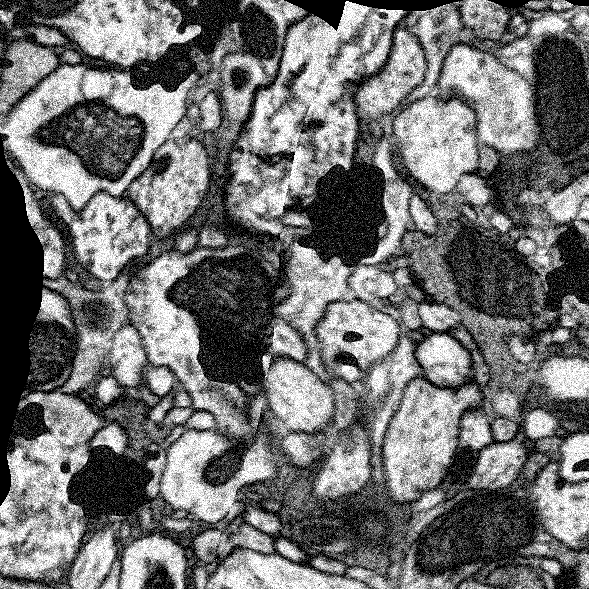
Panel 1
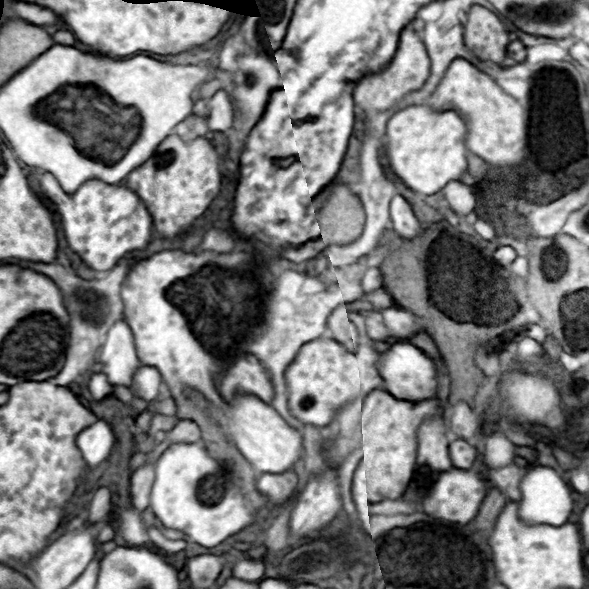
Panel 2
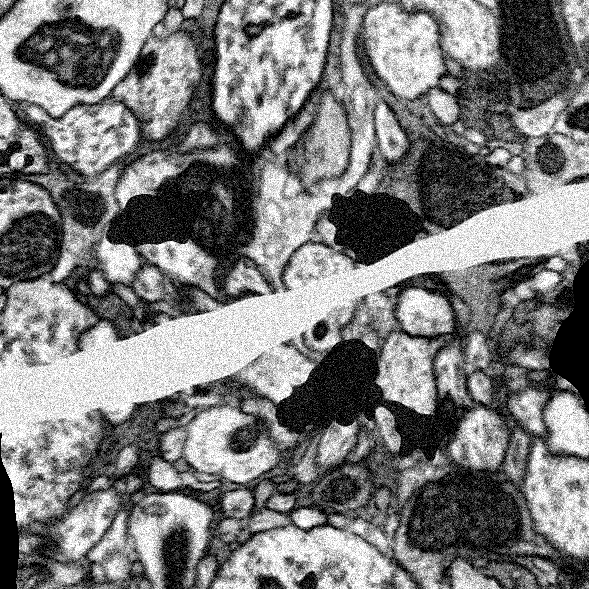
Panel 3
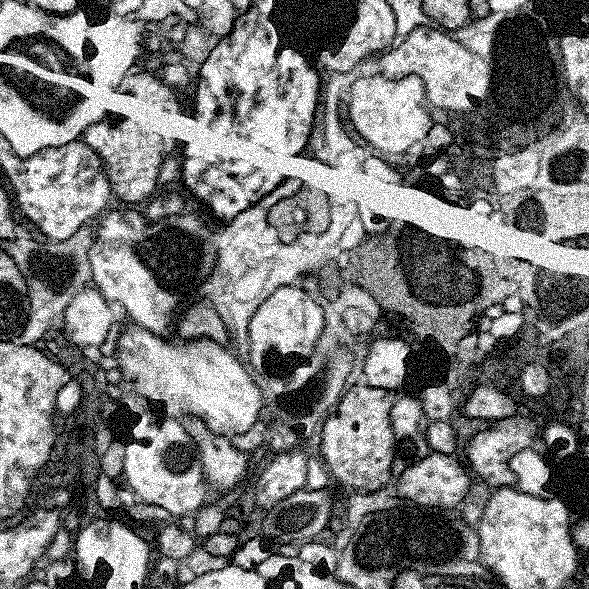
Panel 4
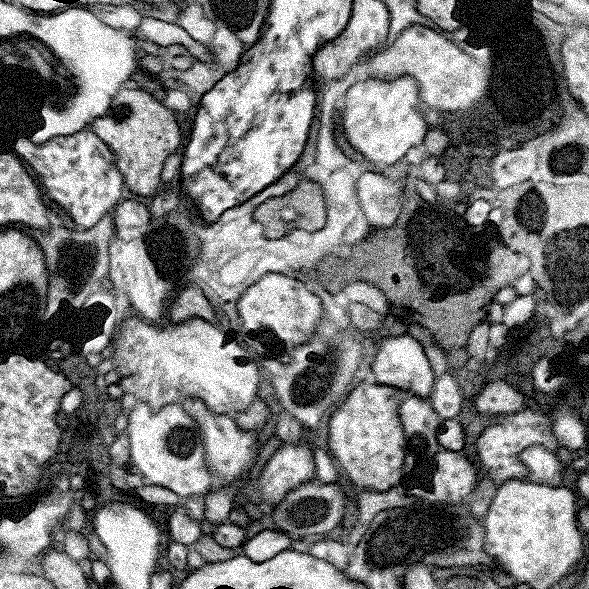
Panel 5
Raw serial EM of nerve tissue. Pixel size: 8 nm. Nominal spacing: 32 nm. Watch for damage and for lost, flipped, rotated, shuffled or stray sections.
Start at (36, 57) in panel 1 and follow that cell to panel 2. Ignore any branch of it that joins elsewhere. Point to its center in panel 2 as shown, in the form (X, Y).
(18, 43)

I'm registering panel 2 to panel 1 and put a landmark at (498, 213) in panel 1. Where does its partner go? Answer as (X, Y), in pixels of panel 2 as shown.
(482, 220)

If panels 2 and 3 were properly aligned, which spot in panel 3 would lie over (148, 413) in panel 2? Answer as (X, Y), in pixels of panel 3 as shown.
(156, 314)

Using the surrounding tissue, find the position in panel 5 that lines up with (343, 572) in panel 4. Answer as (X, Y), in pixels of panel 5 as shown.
(356, 570)

